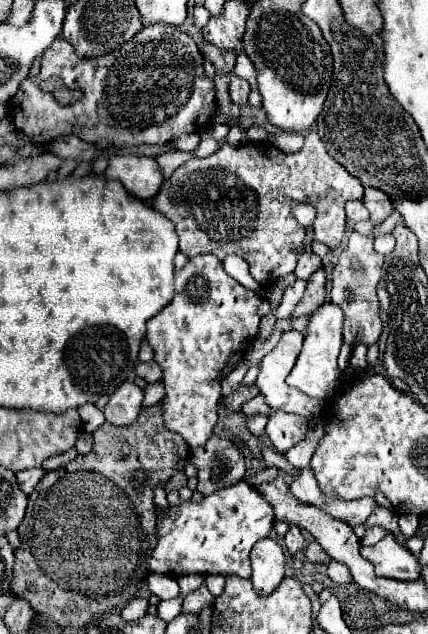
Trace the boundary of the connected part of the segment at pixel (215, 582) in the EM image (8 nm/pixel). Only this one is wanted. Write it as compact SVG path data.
M206 575L206 587L214 597L218 597L224 591L224 575Z

